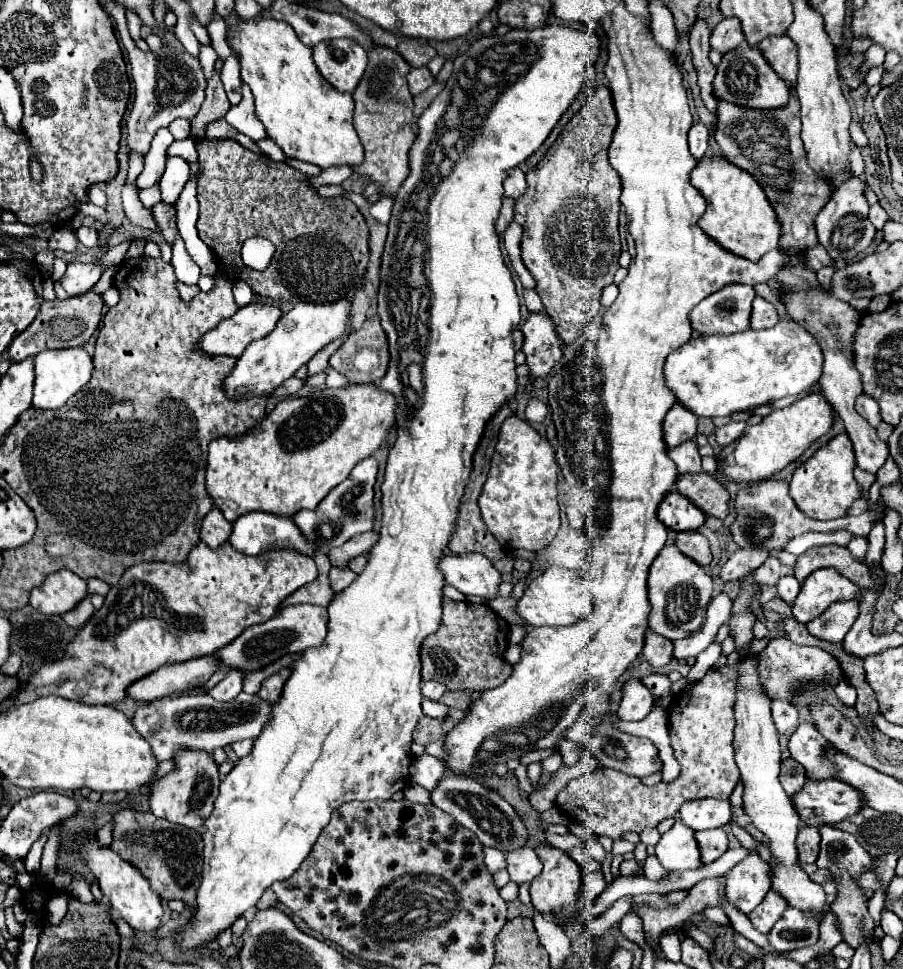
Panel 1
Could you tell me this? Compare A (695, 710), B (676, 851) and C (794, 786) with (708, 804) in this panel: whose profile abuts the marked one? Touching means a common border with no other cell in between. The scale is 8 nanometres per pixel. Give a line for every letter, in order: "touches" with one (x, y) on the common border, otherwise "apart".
A: touches (701, 797)
B: touches (687, 825)
C: apart

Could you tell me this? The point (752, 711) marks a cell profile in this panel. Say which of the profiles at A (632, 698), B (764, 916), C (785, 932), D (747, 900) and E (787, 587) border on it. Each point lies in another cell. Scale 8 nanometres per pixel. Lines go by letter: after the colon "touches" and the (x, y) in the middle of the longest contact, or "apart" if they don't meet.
A: apart
B: touches (780, 896)
C: touches (804, 913)
D: touches (768, 875)
E: apart

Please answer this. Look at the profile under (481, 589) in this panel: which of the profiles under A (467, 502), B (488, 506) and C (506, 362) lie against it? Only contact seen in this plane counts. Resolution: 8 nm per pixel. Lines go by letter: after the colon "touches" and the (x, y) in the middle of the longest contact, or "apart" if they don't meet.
A: touches (472, 551)
B: apart
C: touches (439, 568)

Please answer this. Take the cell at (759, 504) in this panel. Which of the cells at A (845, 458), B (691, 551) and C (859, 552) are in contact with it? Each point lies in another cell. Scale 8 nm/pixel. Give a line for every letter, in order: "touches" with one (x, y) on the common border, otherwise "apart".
A: touches (808, 515)
B: apart
C: touches (860, 535)

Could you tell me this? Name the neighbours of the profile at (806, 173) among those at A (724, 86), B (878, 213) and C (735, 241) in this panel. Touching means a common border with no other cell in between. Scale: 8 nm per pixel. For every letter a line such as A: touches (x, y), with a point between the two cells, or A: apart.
A: touches (756, 107)
B: apart
C: touches (763, 191)

